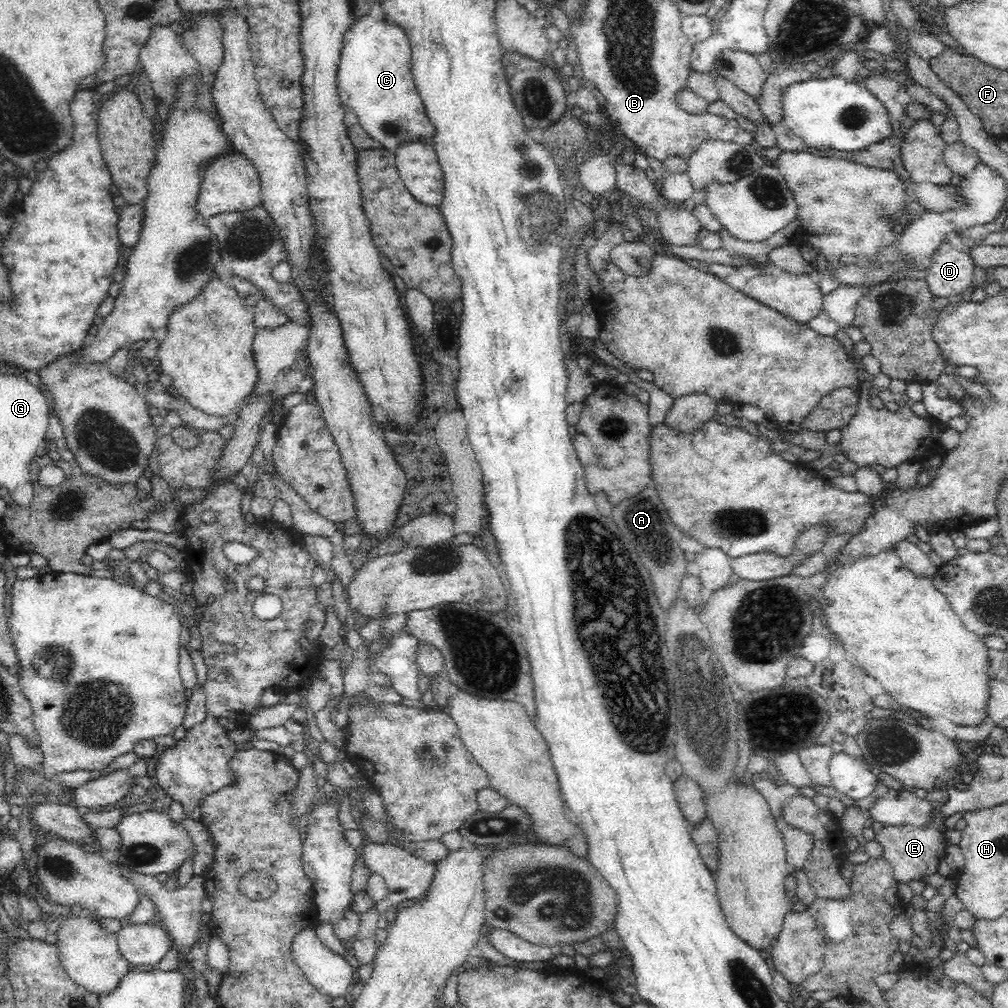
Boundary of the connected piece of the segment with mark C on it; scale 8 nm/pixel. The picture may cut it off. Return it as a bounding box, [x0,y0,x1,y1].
[337,15,435,152]

